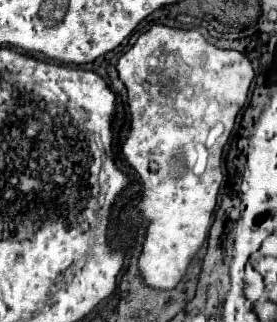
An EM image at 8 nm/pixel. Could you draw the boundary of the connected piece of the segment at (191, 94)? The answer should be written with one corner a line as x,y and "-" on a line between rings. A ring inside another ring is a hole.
153,24
151,30
141,34
137,42
119,58
117,72
129,92
131,116
141,116
131,120
131,132
121,148
129,166
136,170
137,174
141,174
141,184
143,184
143,198
139,200
137,208
147,222
147,232
137,260
139,278
147,288
173,290
185,278
191,260
199,254
199,250
209,238
219,186
223,182
223,170
221,170
223,146
227,144
234,130
239,110
247,100
249,87
255,76
253,64
245,52
223,50
209,44
199,30
184,30
-
159,72
173,74
169,78
165,74
157,78
157,80
165,78
163,82
173,90
173,98
163,98
161,90
157,90
157,102
153,102
151,100
153,76
157,76

